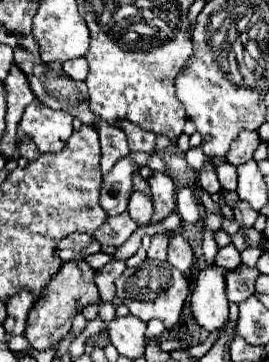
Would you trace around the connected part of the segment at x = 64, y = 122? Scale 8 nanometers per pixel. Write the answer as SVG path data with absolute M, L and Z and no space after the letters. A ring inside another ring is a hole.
M34 101L26 107L20 127L34 139L40 153L58 153L72 135L72 121L68 113L48 109L40 101Z

